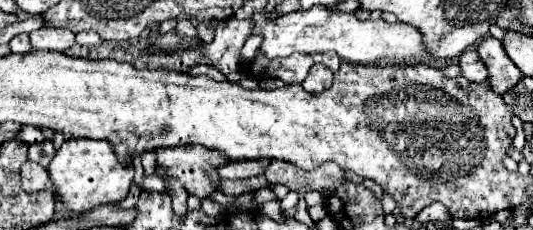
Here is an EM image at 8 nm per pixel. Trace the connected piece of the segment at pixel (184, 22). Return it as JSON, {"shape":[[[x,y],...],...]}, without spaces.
{"shape":[[[178,17],[178,25],[176,25],[176,35],[178,37],[182,37],[182,35],[186,35],[186,37],[198,37],[198,33],[196,33],[196,29],[194,29],[194,23],[188,19],[188,17]]]}

